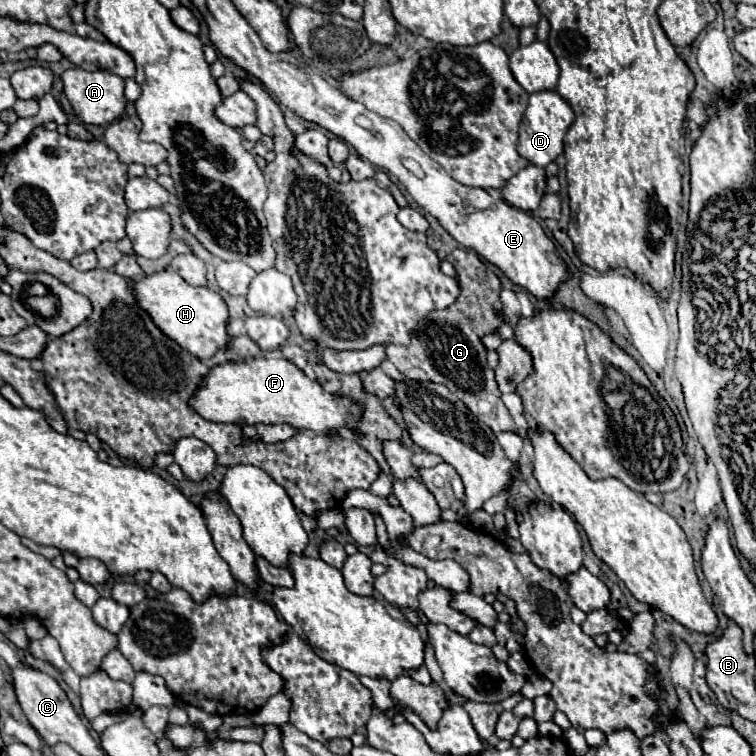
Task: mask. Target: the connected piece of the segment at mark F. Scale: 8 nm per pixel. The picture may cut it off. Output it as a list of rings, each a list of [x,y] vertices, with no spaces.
[[[252,358],[244,362],[226,362],[222,366],[214,366],[210,374],[204,378],[196,396],[190,400],[190,406],[210,422],[234,422],[234,424],[288,424],[296,430],[312,430],[318,434],[336,434],[340,428],[356,422],[360,418],[360,410],[348,402],[348,398],[340,394],[326,392],[318,380],[308,378],[296,364],[286,358]]]

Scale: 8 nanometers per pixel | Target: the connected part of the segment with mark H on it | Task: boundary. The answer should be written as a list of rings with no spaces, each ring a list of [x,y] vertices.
[[[162,270],[152,276],[144,276],[142,280],[136,280],[134,292],[138,296],[140,306],[152,316],[154,324],[190,354],[198,356],[200,360],[208,360],[218,350],[226,350],[226,344],[230,340],[226,330],[230,316],[228,316],[228,306],[220,294],[208,288],[188,286],[172,270]]]

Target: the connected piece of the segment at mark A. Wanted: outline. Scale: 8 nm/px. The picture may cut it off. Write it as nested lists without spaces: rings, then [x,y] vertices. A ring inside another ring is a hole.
[[[68,68],[62,74],[64,82],[64,94],[70,100],[74,114],[84,124],[112,124],[116,118],[122,118],[126,114],[128,100],[124,96],[124,80],[116,78],[116,74],[108,74],[106,70],[88,72],[82,68]]]

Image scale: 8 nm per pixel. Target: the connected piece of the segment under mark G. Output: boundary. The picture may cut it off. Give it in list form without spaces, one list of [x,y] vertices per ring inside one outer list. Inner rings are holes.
[[[454,250],[446,256],[446,260],[456,268],[460,282],[458,300],[444,310],[430,312],[424,320],[418,322],[412,342],[408,346],[386,346],[388,360],[410,380],[416,382],[436,382],[444,384],[452,394],[456,394],[468,410],[484,424],[488,424],[494,432],[512,430],[516,426],[508,408],[502,402],[502,392],[496,386],[494,370],[486,362],[486,348],[482,338],[488,334],[496,334],[504,324],[502,320],[502,302],[500,302],[500,280],[494,272],[490,272],[476,252]]]

